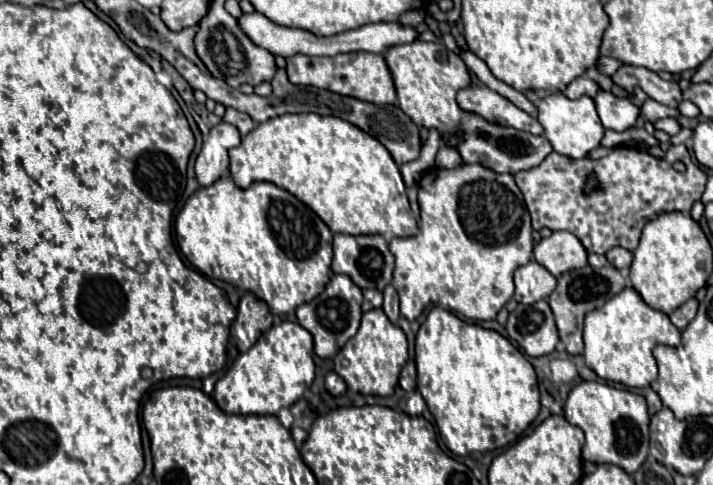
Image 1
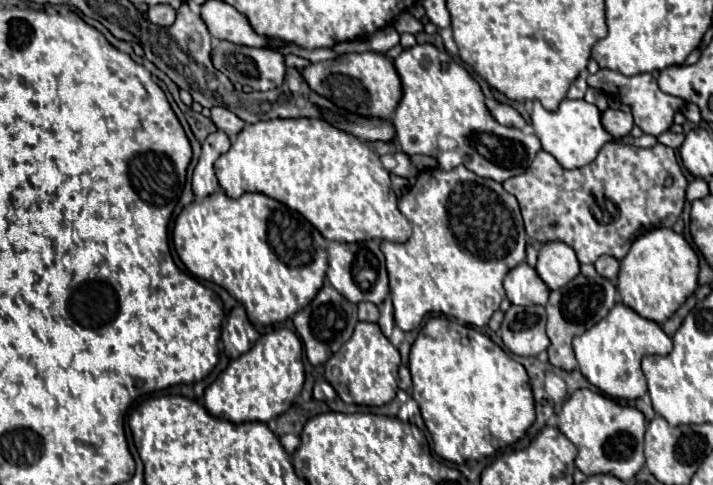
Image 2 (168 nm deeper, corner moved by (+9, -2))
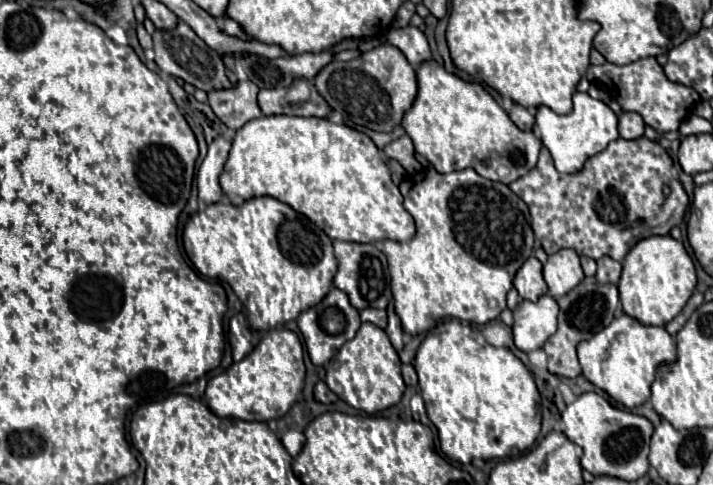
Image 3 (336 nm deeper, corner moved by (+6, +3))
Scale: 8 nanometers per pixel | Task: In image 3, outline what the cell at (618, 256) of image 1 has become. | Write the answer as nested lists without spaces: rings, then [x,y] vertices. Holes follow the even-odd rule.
[[[602,257],[596,261],[598,263],[598,269],[596,269],[596,275],[594,279],[598,283],[618,283],[620,279],[620,271],[622,271],[622,265],[610,257]]]

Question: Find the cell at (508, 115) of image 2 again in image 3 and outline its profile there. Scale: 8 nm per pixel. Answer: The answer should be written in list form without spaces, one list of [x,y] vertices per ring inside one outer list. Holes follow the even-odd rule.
[[[514,105],[514,109],[510,111],[510,119],[522,129],[522,131],[532,131],[534,127],[534,115],[522,107],[522,105]]]

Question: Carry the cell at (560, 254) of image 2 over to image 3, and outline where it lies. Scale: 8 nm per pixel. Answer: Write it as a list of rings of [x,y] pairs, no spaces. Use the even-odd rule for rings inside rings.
[[[562,249],[548,257],[548,263],[544,265],[544,281],[548,283],[550,295],[554,299],[560,299],[568,291],[572,291],[576,285],[580,285],[584,279],[584,271],[580,267],[580,259],[576,251]]]

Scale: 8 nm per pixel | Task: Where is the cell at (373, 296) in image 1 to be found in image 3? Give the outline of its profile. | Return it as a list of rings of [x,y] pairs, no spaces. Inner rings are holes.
[[[366,309],[366,311],[360,311],[360,319],[362,321],[368,321],[380,329],[386,329],[386,311],[382,309]]]

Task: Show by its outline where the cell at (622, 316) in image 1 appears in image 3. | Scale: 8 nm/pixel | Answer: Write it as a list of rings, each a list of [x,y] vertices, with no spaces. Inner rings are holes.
[[[620,315],[594,339],[578,345],[582,375],[598,389],[606,391],[616,403],[632,409],[650,399],[650,385],[662,363],[676,361],[676,345],[664,327],[644,327],[628,315]]]

